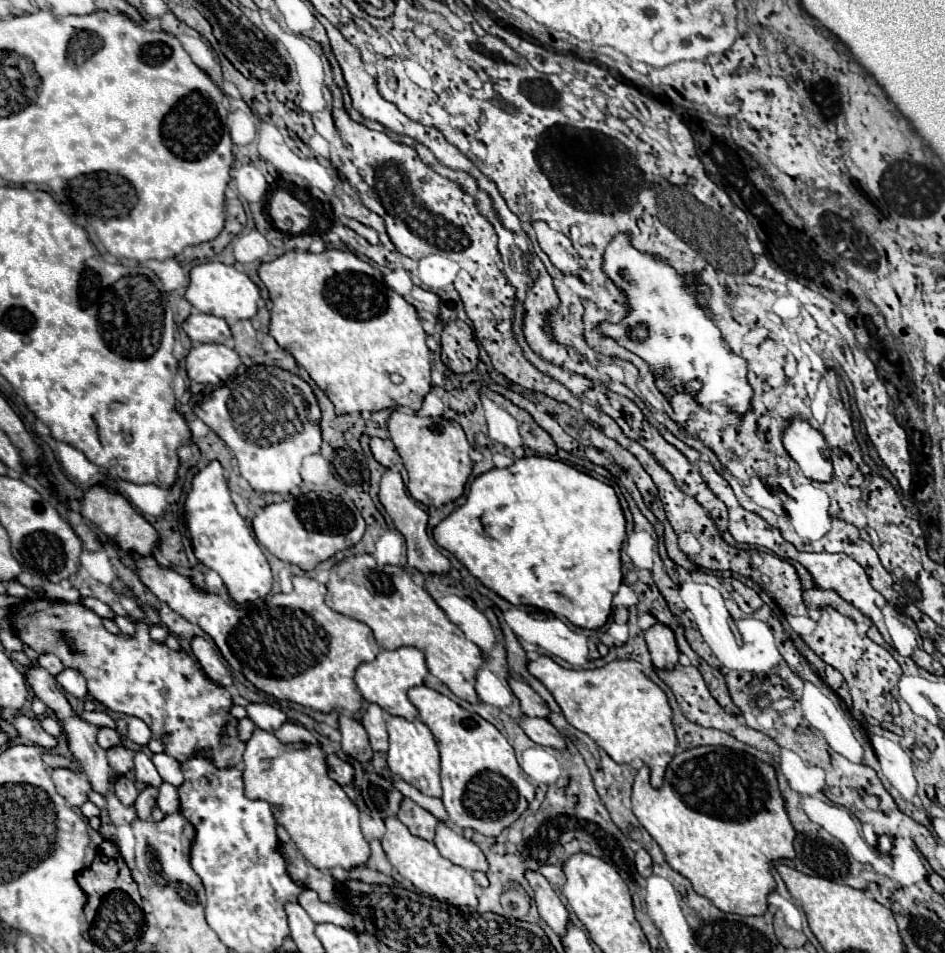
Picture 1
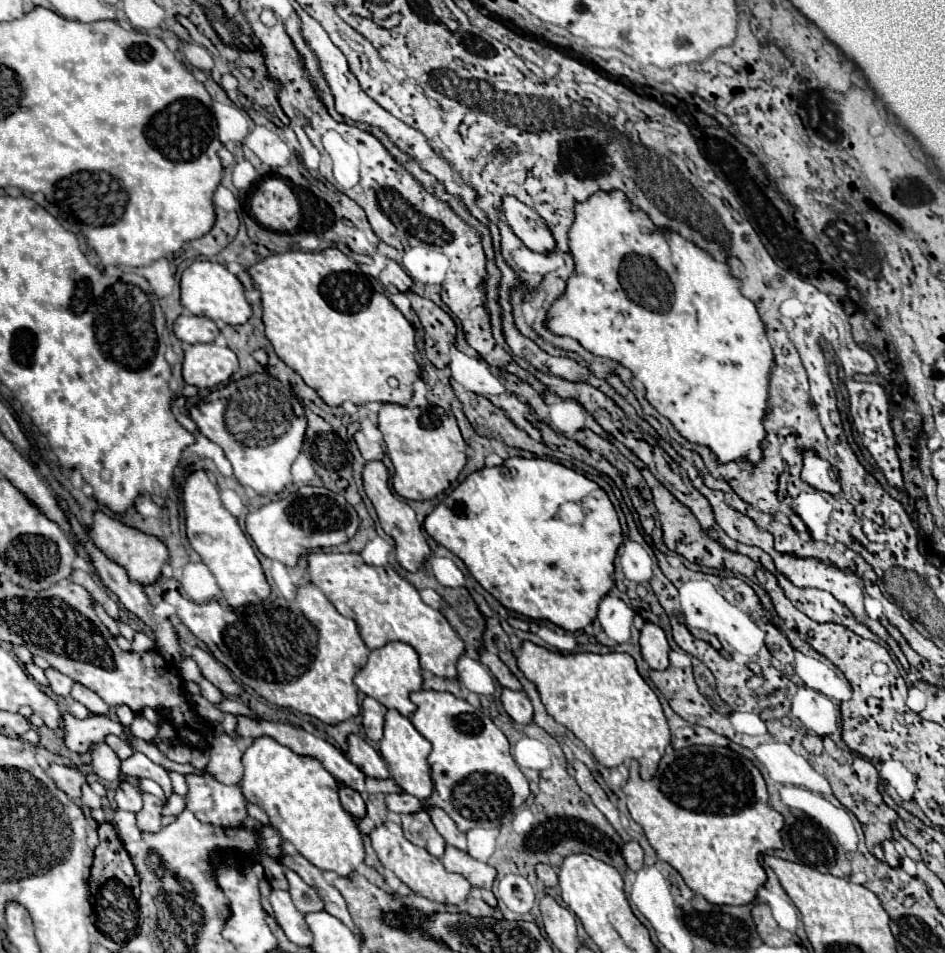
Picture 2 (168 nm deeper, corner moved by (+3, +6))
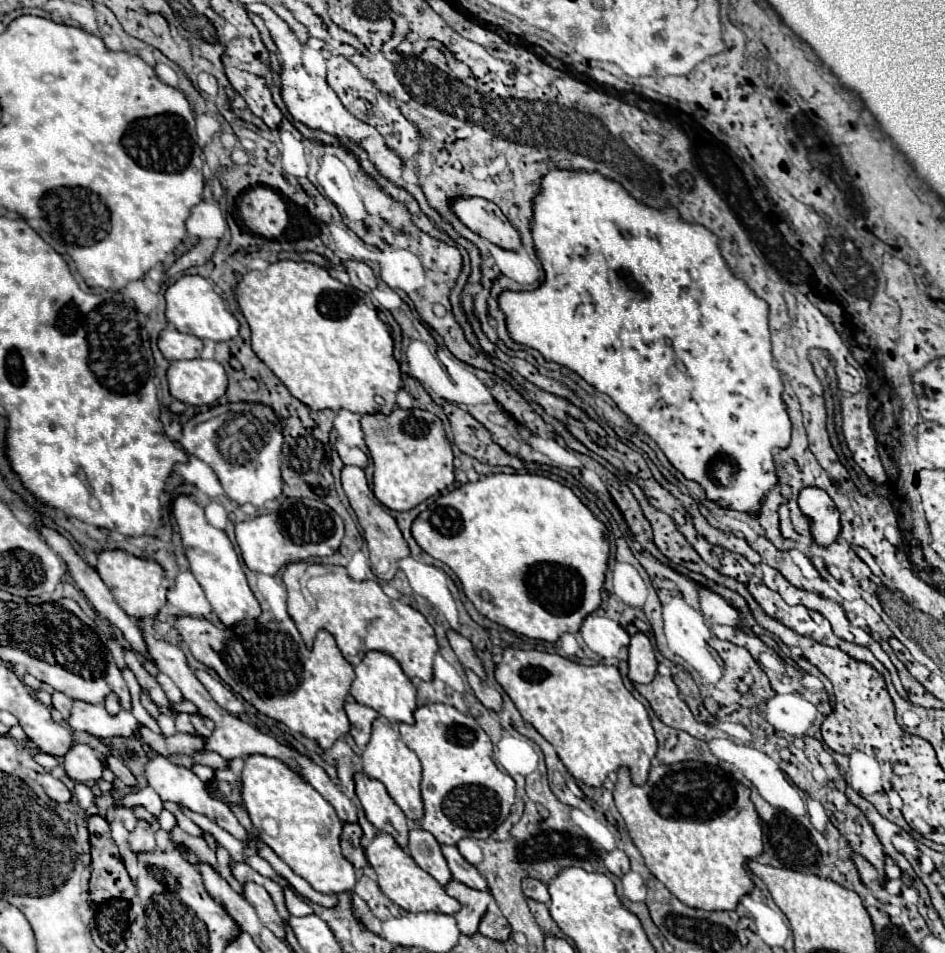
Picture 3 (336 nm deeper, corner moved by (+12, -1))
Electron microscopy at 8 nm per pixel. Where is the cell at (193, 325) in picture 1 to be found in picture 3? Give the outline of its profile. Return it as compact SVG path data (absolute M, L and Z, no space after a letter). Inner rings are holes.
M165 328L159 334L159 350L167 360L191 360L201 356L203 340L193 334L183 334L177 328Z

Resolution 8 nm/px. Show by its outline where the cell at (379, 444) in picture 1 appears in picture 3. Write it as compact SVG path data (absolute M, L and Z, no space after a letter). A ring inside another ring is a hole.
M337 440L337 452L339 452L343 464L351 464L351 466L359 466L359 468L365 468L369 464L369 458L365 452L361 452L359 448L351 448L341 440Z

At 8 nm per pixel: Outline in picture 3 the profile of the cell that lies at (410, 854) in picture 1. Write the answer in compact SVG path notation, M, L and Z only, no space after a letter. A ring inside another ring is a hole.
M385 832L377 834L373 838L373 842L369 844L369 848L365 850L365 856L377 872L377 882L379 882L379 888L383 890L383 894L387 898L391 898L395 904L399 904L403 910L409 910L409 912L443 912L443 914L459 912L461 904L455 898L451 898L445 892L445 888L433 876L425 874L425 870L421 870L417 866L417 862L413 862L413 858L393 840L393 836L389 836Z

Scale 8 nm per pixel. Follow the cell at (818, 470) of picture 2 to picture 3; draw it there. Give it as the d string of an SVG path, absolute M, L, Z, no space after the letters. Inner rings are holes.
M805 486L799 492L799 508L811 520L811 532L817 544L827 546L839 534L839 510L829 494L817 486Z

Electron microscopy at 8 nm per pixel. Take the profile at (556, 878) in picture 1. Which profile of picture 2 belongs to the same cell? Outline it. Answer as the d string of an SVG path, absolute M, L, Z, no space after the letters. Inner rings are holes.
M544 863L536 865L536 875L544 883L544 887L556 887L558 885L558 875L550 865L544 865Z

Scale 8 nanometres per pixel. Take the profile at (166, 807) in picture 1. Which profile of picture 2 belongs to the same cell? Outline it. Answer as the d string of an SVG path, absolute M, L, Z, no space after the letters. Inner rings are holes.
M174 793L174 795L164 803L164 811L162 811L162 813L164 813L164 815L180 815L184 809L186 809L186 799Z

